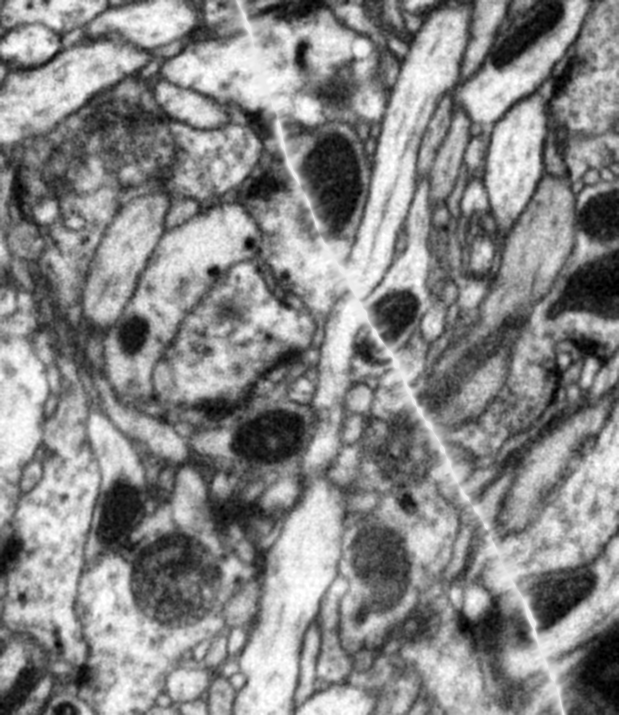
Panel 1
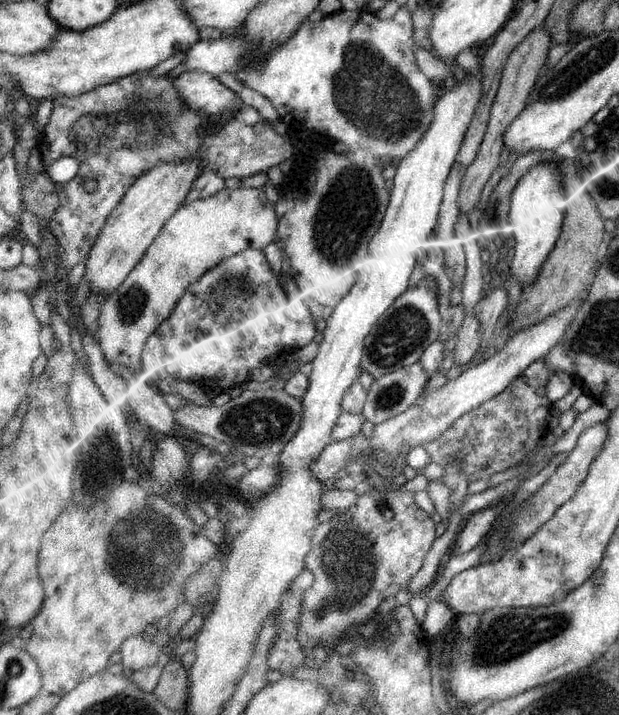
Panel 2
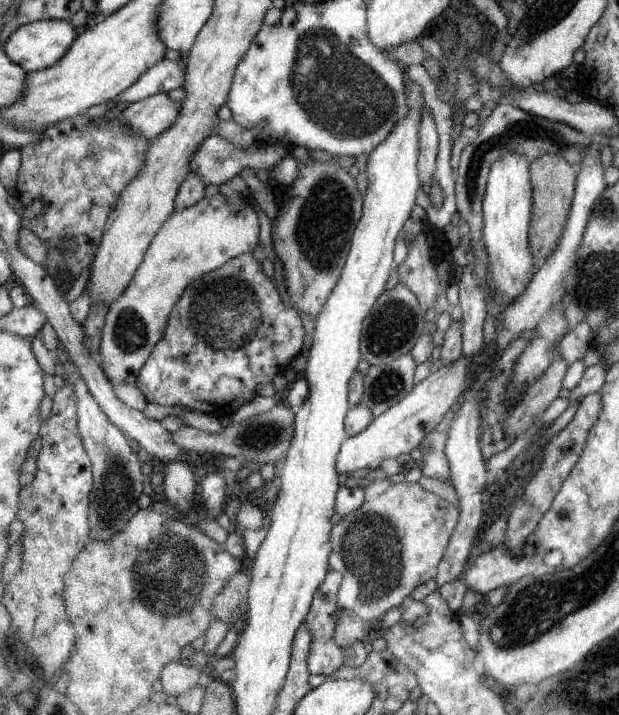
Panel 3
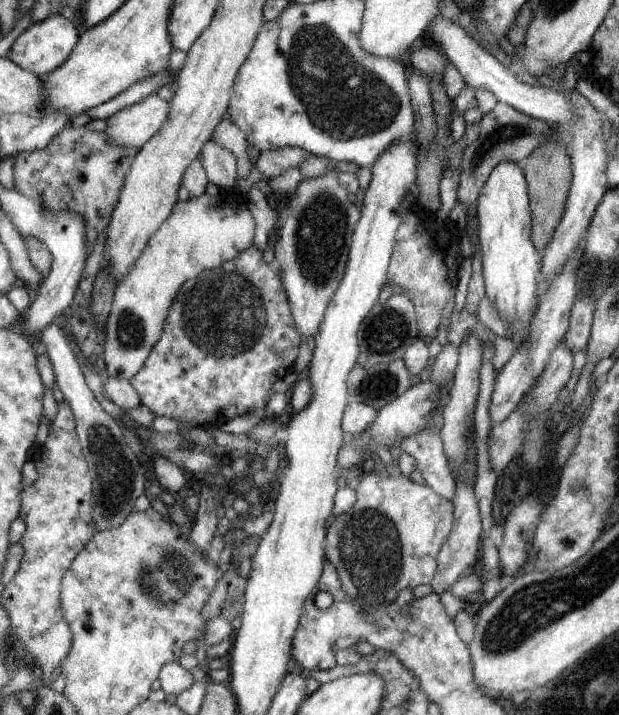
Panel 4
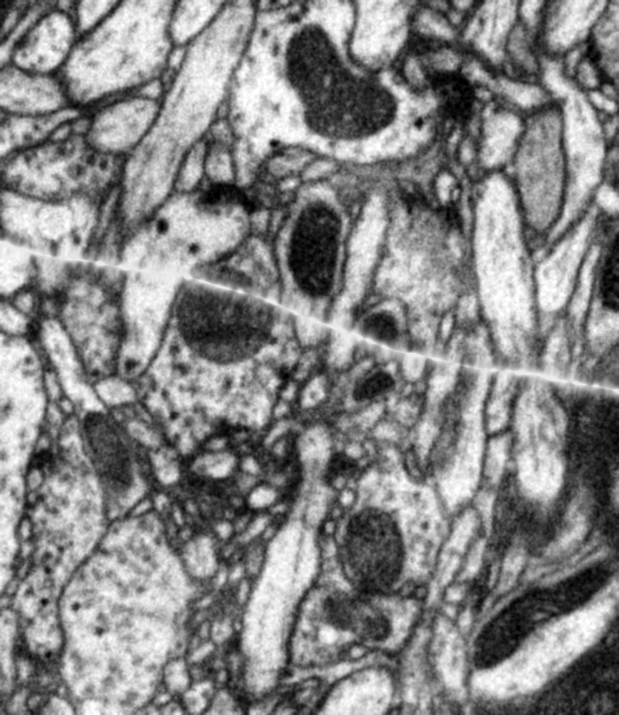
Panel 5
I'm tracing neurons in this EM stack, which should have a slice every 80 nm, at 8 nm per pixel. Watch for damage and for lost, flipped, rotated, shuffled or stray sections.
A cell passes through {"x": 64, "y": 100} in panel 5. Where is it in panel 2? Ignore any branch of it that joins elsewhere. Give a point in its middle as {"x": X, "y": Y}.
{"x": 25, "y": 29}

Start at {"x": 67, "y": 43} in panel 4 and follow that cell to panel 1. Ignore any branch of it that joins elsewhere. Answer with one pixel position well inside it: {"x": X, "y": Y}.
{"x": 32, "y": 46}

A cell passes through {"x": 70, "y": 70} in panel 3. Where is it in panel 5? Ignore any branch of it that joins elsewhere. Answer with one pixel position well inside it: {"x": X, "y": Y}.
{"x": 131, "y": 49}

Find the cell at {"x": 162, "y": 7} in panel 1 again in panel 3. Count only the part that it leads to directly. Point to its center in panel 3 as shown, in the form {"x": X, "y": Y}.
{"x": 188, "y": 8}

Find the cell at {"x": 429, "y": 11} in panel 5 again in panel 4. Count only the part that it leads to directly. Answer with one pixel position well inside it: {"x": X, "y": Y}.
{"x": 479, "y": 69}

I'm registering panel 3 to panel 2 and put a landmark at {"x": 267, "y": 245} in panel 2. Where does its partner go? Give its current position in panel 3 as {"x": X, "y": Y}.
{"x": 254, "y": 250}

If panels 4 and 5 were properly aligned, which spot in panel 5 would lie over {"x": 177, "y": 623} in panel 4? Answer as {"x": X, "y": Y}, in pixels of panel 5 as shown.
{"x": 181, "y": 624}

